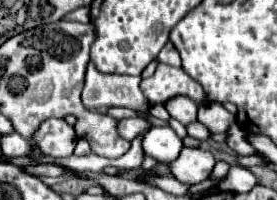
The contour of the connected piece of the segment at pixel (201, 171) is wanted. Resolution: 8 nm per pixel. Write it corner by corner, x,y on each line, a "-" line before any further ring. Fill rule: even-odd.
183,146
181,154
173,162
167,162
171,174
185,184
199,184
207,180
213,166
215,166
215,158
209,150
189,148
189,146

